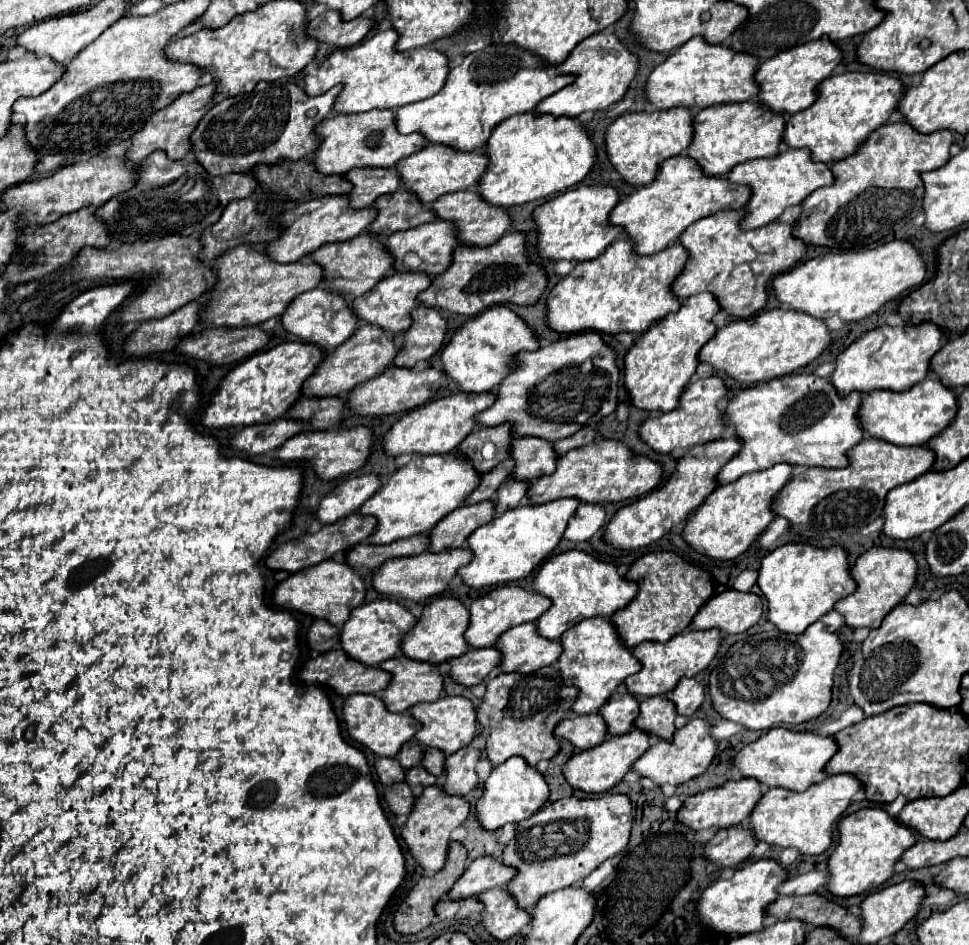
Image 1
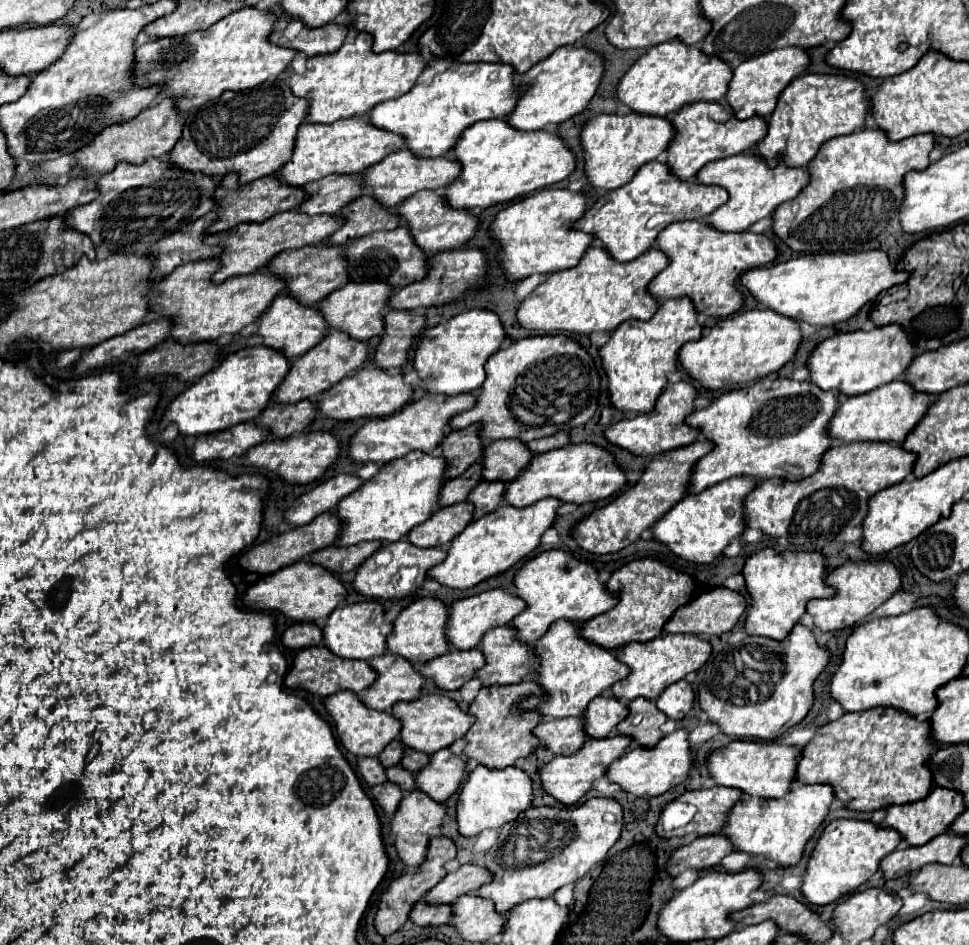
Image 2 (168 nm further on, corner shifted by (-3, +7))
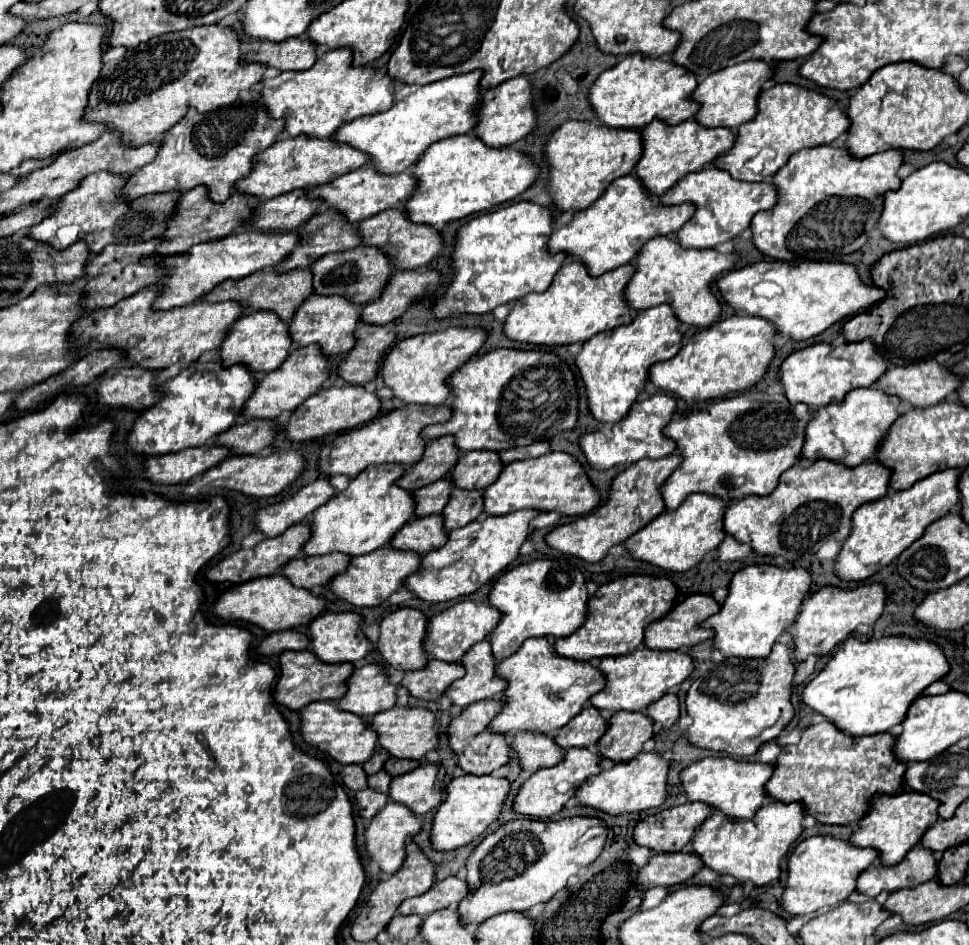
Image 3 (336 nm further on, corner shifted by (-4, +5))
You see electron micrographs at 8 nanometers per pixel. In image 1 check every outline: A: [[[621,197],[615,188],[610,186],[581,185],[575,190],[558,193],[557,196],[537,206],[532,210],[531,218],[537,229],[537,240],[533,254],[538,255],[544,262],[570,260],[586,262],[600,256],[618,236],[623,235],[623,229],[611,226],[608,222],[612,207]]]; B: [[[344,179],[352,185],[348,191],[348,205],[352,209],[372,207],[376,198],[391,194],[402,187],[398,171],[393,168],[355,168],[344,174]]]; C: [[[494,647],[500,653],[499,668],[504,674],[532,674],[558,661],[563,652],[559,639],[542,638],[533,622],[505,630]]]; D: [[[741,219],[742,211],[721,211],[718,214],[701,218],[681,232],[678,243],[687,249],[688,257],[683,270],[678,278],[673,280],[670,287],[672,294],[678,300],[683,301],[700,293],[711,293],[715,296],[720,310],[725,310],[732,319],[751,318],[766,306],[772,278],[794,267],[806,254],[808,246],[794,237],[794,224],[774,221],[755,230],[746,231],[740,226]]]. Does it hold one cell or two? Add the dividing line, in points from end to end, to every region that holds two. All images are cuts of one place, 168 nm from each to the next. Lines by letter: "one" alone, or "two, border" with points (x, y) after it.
A: one
B: one
C: one
D: one

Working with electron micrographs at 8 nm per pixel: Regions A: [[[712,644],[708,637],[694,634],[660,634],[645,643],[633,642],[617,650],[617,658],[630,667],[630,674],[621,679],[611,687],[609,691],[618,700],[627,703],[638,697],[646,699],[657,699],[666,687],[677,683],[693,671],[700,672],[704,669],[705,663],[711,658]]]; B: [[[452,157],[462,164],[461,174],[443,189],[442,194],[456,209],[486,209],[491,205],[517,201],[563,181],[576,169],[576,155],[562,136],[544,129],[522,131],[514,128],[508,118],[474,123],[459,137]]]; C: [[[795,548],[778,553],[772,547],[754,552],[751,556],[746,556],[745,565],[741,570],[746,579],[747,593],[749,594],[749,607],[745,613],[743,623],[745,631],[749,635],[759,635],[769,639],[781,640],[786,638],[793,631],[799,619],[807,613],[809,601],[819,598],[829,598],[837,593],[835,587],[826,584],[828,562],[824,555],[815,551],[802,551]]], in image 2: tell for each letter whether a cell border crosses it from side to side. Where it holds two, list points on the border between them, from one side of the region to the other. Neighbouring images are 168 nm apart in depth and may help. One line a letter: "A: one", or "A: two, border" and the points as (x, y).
A: one
B: one
C: one

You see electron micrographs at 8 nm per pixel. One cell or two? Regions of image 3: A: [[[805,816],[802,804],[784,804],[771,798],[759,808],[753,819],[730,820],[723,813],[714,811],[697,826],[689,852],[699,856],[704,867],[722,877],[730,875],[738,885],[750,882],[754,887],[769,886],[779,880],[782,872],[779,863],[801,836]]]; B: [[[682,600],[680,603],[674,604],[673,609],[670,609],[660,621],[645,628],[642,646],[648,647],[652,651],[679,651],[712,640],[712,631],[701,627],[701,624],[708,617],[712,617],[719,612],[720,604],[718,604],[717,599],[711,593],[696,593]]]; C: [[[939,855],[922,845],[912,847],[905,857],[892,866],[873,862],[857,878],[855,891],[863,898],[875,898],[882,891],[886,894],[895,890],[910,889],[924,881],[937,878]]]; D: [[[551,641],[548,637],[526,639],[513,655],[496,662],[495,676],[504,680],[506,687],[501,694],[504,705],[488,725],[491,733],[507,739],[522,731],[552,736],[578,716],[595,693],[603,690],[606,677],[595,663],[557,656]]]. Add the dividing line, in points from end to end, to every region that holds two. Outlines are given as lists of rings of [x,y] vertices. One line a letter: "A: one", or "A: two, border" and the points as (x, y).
A: one
B: one
C: one
D: one

